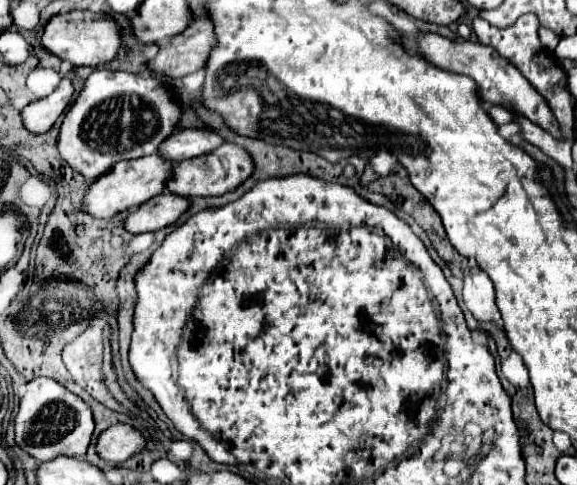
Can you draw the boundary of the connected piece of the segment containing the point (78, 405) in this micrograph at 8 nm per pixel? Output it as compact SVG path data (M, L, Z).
M34 378L26 384L26 394L20 400L16 414L16 442L18 446L40 462L50 462L56 456L84 458L94 432L94 418L88 404L60 386L52 378Z

